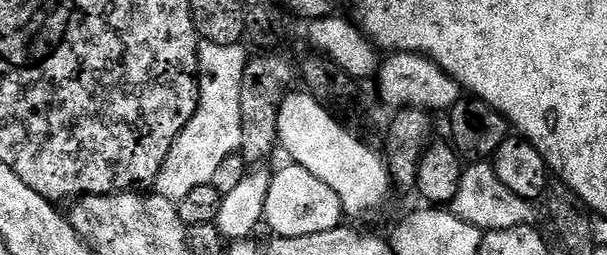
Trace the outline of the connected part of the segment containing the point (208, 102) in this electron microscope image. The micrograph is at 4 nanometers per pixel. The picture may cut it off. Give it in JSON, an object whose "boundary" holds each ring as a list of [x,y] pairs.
{"boundary":[[[213,42],[200,43],[200,103],[186,128],[174,140],[162,168],[154,183],[155,193],[174,203],[181,202],[194,188],[202,188],[214,180],[214,172],[222,165],[226,156],[237,153],[242,144],[242,84],[244,73],[248,67],[249,51],[243,50],[243,45],[219,46]]]}

